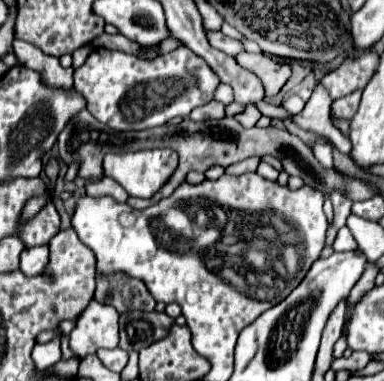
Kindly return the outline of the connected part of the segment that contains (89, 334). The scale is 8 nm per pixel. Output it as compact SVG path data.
M91 300L83 314L77 318L77 326L69 334L71 350L85 358L99 348L115 348L119 342L119 314L113 306L105 306Z

